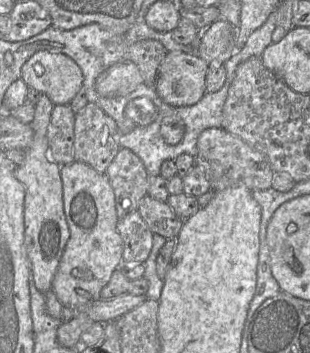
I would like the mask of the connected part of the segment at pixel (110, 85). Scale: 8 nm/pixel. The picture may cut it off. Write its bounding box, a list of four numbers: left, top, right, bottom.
[95,61,143,98]

